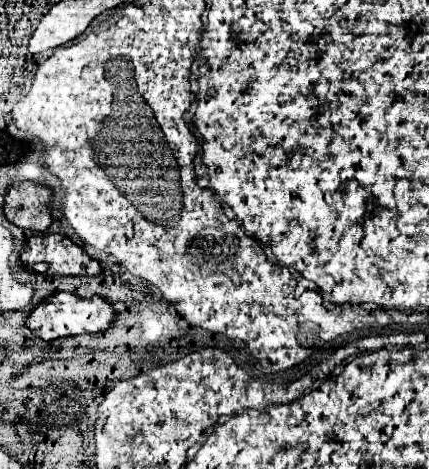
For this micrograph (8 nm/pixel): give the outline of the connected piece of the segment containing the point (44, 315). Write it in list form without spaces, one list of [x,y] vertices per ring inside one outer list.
[[[55,293],[55,295],[49,295],[47,299],[43,299],[29,315],[27,319],[27,325],[29,329],[45,339],[45,341],[51,341],[51,339],[57,339],[57,337],[67,337],[67,335],[79,335],[79,333],[97,333],[97,331],[105,331],[107,327],[113,325],[113,321],[117,319],[117,313],[115,313],[115,307],[113,303],[109,303],[107,299],[95,295],[95,297],[89,297],[89,299],[81,299],[77,297],[75,293]]]

